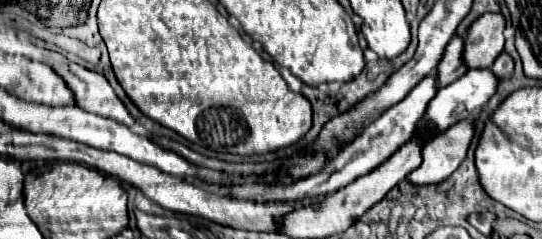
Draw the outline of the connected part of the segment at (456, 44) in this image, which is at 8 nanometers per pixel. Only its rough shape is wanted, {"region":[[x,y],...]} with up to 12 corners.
{"region":[[453,37],[435,69],[437,89],[457,81],[463,37]]}

